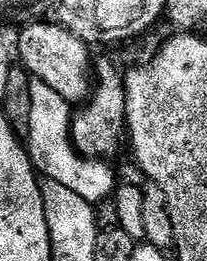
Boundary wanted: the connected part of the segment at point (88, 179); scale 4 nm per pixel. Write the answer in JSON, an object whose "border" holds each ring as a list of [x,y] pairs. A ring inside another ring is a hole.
{"border":[[[32,78],[30,89],[31,118],[27,148],[36,172],[46,179],[60,182],[90,203],[96,204],[110,198],[119,180],[116,179],[115,171],[108,164],[108,160],[88,159],[74,147],[71,139],[72,104],[67,103],[59,93],[54,92],[40,79]]]}

